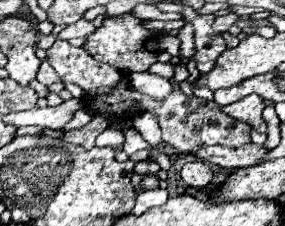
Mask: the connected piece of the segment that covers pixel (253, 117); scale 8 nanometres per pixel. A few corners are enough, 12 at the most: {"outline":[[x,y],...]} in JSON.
{"outline":[[257,94],[229,104],[223,112],[247,122],[255,132],[265,132],[261,112],[265,100]]}

